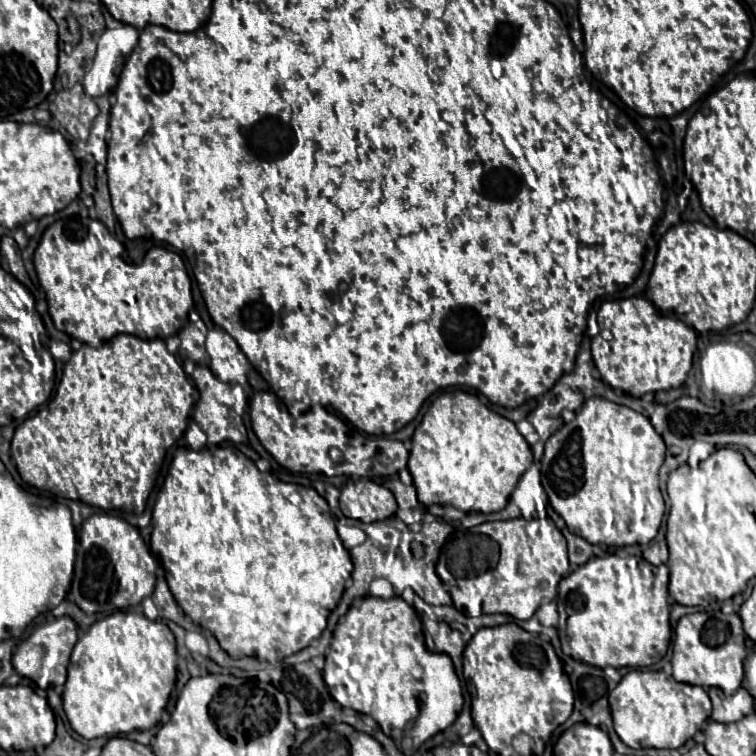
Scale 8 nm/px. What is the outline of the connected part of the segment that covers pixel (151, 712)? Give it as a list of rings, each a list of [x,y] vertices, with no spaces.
[[[117,611],[89,627],[77,641],[63,691],[65,715],[71,729],[85,739],[155,727],[175,689],[175,635],[161,621]]]

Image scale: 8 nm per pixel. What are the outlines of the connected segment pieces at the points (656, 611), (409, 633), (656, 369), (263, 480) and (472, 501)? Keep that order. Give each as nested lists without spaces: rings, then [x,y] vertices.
[[[593,557],[559,583],[559,637],[563,653],[595,667],[649,667],[657,663],[669,647],[673,635],[668,603],[669,569],[651,565],[643,557]]]
[[[369,595],[361,599],[359,605],[347,611],[345,621],[339,623],[333,631],[333,641],[325,657],[323,679],[331,695],[335,693],[335,689],[343,689],[345,697],[335,699],[341,707],[351,707],[359,713],[373,717],[383,733],[397,743],[397,749],[403,755],[413,755],[421,743],[425,743],[435,733],[447,729],[463,709],[461,683],[451,657],[447,653],[433,653],[425,645],[421,621],[415,609],[407,605],[401,597],[379,599]]]
[[[629,297],[621,301],[605,301],[597,313],[597,323],[613,333],[609,343],[601,343],[601,337],[593,337],[591,353],[601,377],[615,389],[621,389],[633,397],[645,393],[665,391],[681,387],[697,349],[697,333],[693,327],[681,323],[675,317],[665,317],[643,297]]]
[[[189,447],[177,449],[173,463],[169,467],[169,475],[165,479],[165,485],[159,491],[151,525],[153,525],[151,551],[159,557],[159,561],[163,565],[165,579],[175,601],[191,617],[193,623],[197,623],[203,629],[209,629],[215,635],[215,639],[219,641],[219,645],[223,647],[223,651],[227,651],[229,657],[233,657],[233,659],[257,657],[259,661],[277,663],[279,659],[305,649],[327,627],[327,617],[337,607],[337,603],[343,595],[343,589],[345,589],[345,581],[353,571],[350,553],[341,543],[335,519],[329,511],[327,501],[313,487],[283,483],[269,473],[261,473],[251,459],[247,459],[241,451],[235,451],[231,447],[209,447],[209,449],[205,447],[199,451],[193,451]]]
[[[455,390],[441,393],[415,429],[409,473],[423,505],[451,505],[459,511],[501,511],[519,477],[533,461],[531,447],[515,423],[485,407],[477,395]]]

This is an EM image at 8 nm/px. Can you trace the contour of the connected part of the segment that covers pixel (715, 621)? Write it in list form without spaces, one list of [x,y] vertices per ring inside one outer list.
[[[699,611],[683,615],[679,619],[671,657],[675,681],[701,687],[719,687],[727,695],[731,695],[741,687],[743,659],[745,659],[745,633],[737,613],[709,615],[705,611]]]

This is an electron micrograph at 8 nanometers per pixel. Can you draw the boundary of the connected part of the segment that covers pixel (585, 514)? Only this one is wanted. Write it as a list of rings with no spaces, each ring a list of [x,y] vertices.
[[[589,397],[577,411],[577,417],[547,439],[541,459],[541,485],[551,507],[565,519],[567,529],[585,541],[609,547],[647,545],[657,535],[665,514],[658,476],[663,461],[665,443],[647,417],[603,397]]]

